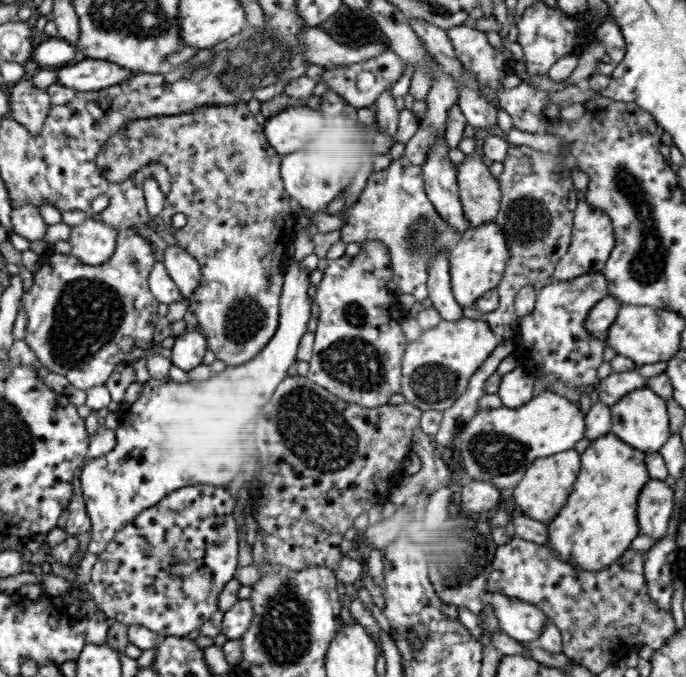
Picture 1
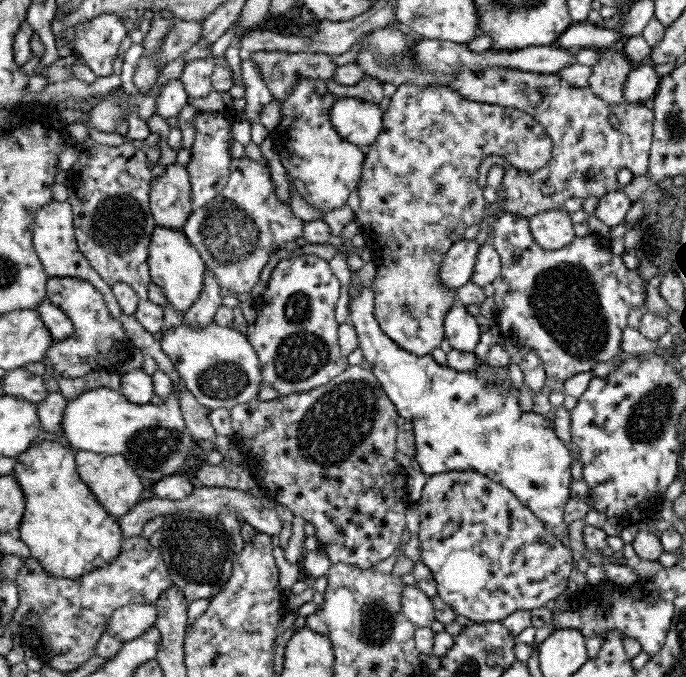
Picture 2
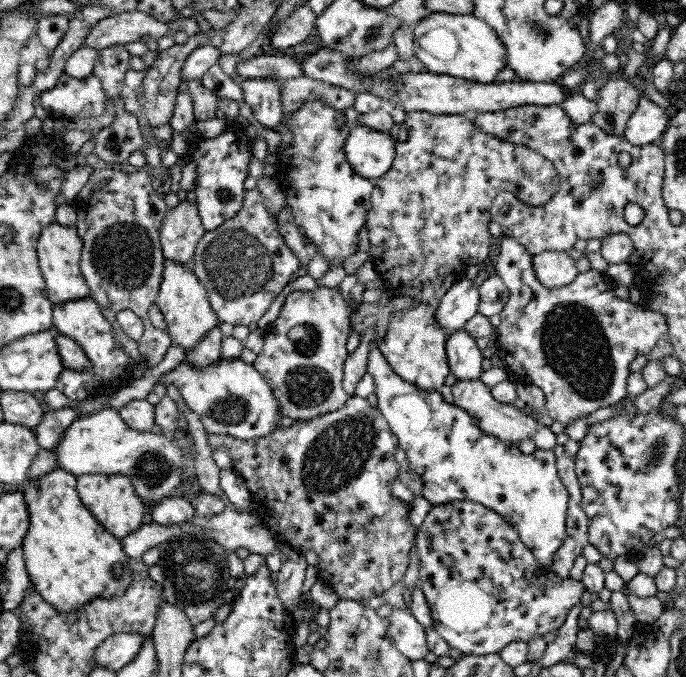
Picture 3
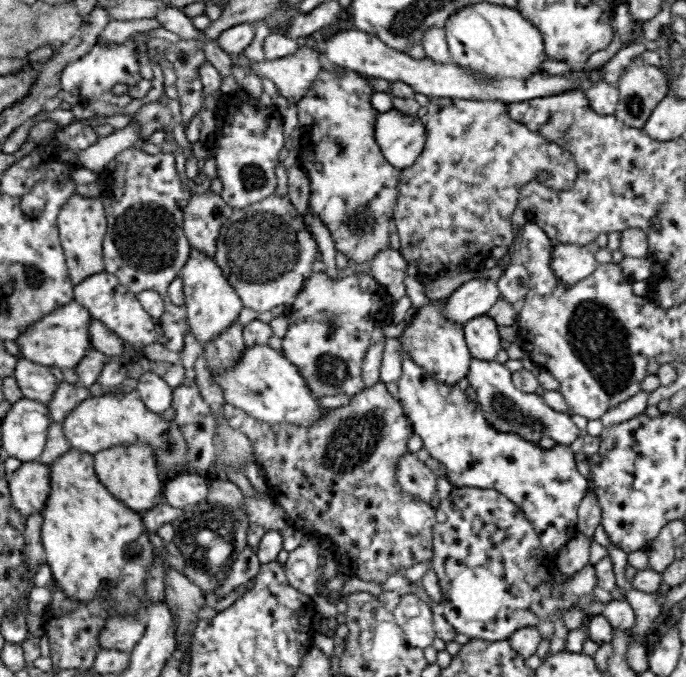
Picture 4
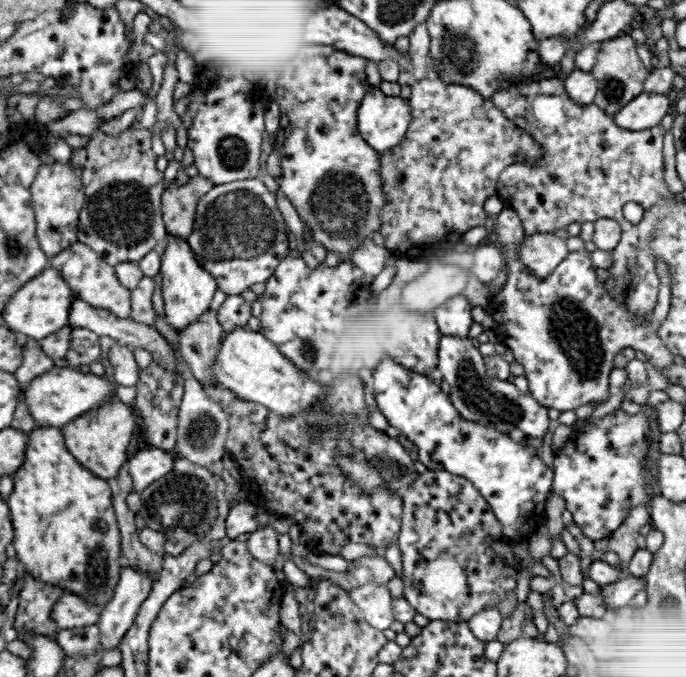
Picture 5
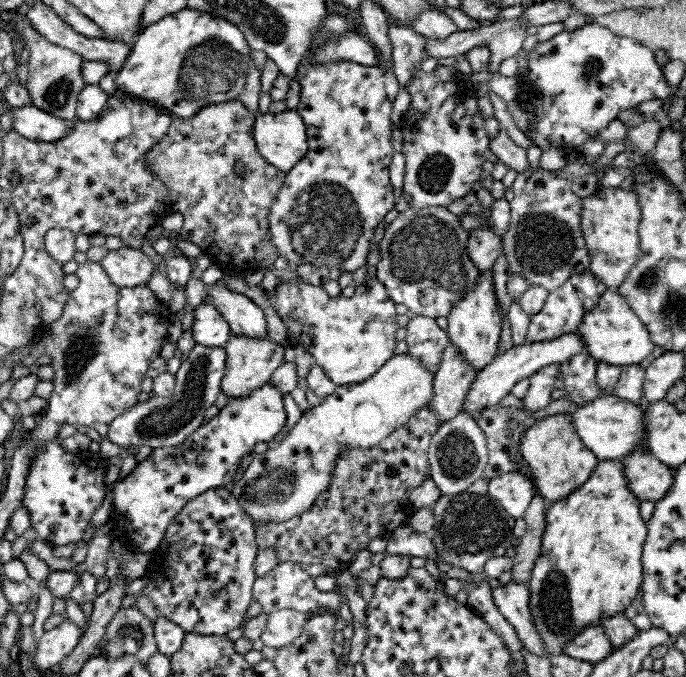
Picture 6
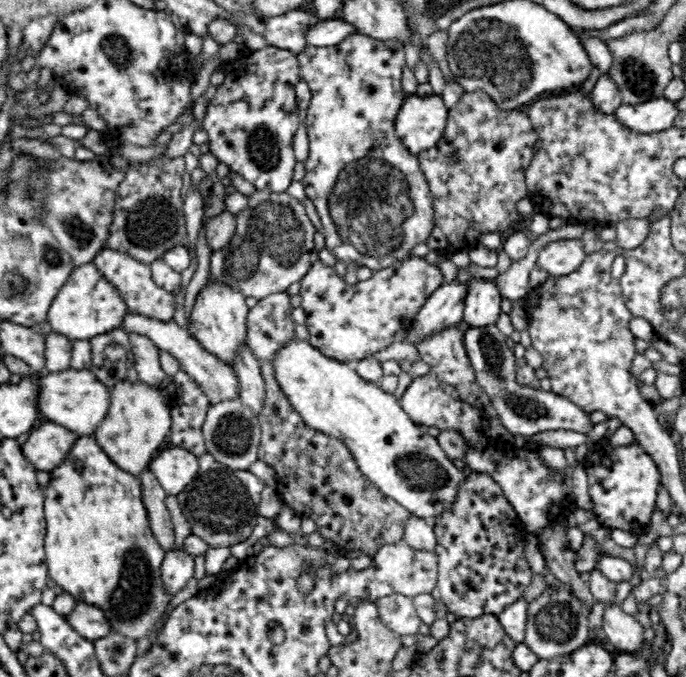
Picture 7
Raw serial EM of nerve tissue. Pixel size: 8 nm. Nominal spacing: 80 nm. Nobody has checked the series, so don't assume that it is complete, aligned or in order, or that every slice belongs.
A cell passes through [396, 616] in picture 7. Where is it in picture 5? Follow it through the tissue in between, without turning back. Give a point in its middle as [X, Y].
[374, 600]

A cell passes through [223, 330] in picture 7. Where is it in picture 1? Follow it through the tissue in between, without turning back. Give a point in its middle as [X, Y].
[477, 265]

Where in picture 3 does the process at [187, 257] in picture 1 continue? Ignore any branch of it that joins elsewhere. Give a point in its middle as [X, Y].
[459, 303]

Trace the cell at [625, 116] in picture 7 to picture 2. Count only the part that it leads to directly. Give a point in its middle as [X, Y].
[640, 86]

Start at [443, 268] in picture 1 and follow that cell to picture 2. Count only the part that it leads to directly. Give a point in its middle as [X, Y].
[201, 313]

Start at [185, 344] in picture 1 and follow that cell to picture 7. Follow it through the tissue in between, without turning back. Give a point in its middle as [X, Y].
[481, 304]

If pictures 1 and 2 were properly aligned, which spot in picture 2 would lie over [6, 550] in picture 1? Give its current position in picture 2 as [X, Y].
[653, 532]

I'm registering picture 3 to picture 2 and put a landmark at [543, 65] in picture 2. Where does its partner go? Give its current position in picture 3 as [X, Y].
[555, 100]

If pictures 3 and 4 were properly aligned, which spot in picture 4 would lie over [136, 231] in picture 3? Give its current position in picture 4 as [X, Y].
[162, 210]

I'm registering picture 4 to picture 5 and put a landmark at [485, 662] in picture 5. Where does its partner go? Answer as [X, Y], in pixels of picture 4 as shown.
[521, 676]

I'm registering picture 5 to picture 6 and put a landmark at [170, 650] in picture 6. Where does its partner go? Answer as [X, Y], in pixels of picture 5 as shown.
[480, 635]

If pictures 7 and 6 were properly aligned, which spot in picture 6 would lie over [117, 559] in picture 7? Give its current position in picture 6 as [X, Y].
[571, 584]

